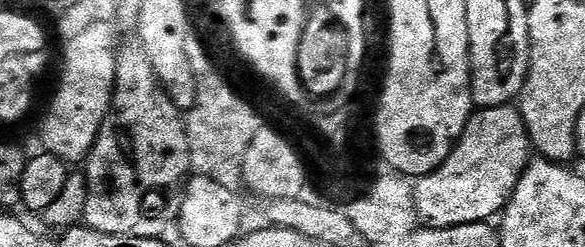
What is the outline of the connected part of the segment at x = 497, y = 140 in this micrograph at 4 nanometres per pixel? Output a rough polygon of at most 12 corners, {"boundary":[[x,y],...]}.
{"boundary":[[518,108],[472,112],[414,182],[428,229],[490,222],[532,157]]}

